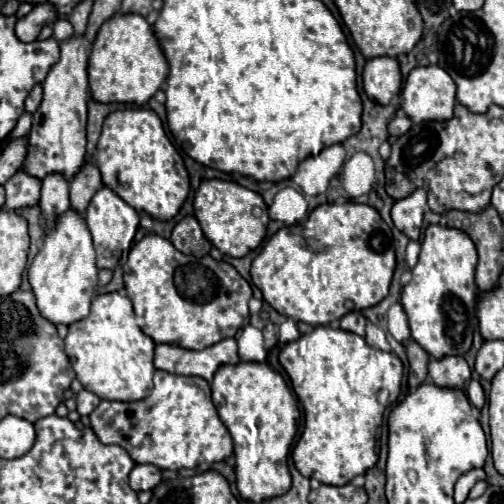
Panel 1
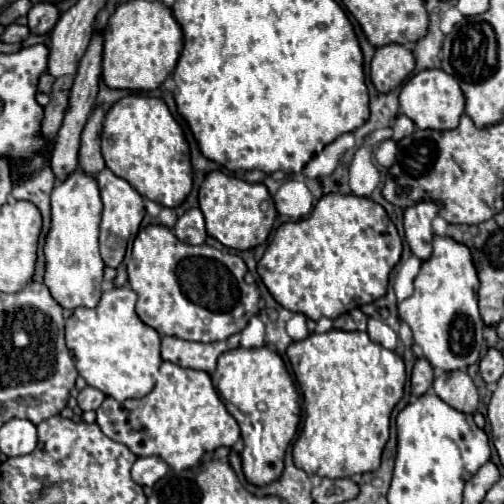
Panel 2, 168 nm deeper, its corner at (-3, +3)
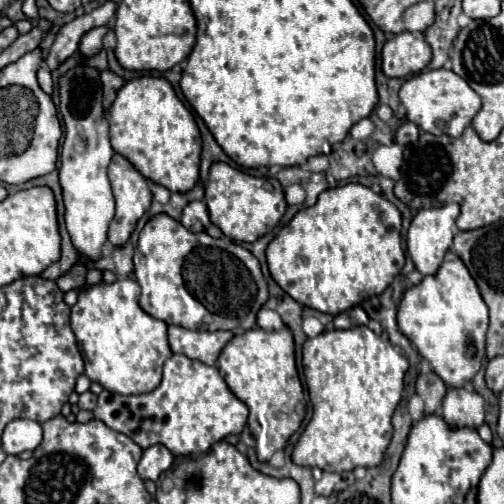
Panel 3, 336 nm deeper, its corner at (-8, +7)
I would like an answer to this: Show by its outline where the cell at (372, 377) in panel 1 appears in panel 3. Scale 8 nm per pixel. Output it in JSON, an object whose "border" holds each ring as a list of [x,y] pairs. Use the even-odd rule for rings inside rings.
{"border":[[[356,326],[350,330],[322,332],[308,338],[302,348],[302,366],[312,404],[312,418],[294,446],[292,462],[308,468],[318,466],[324,472],[346,472],[356,466],[378,466],[390,444],[390,420],[404,392],[404,374],[408,370],[406,356],[398,354],[386,336],[376,336],[368,326]]]}

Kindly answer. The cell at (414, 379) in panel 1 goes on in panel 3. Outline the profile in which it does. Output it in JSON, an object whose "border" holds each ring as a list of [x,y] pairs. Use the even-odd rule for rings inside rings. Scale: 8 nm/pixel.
{"border":[[[434,372],[420,374],[416,380],[416,394],[424,400],[424,414],[436,414],[446,394],[446,384]]]}

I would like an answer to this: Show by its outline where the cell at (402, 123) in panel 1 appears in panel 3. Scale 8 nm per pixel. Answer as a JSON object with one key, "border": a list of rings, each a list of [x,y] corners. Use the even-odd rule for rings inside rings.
{"border":[[[404,120],[402,124],[400,124],[400,128],[396,130],[396,142],[398,144],[410,144],[410,142],[414,142],[414,140],[418,140],[418,126],[416,124],[412,124],[410,120]]]}

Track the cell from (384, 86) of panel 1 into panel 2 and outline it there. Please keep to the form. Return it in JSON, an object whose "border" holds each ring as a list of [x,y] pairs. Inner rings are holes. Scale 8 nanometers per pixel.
{"border":[[[387,44],[377,48],[371,60],[371,82],[379,92],[391,92],[401,86],[415,70],[415,56],[401,44]]]}

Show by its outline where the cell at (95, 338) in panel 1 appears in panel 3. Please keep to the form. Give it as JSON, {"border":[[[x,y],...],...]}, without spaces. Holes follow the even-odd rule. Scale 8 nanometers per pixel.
{"border":[[[116,280],[112,284],[96,284],[84,292],[78,294],[78,302],[72,306],[72,332],[82,346],[86,370],[84,374],[98,382],[102,388],[114,394],[146,394],[152,392],[160,380],[162,380],[162,366],[166,358],[172,356],[172,350],[168,346],[168,334],[166,334],[166,322],[156,320],[148,316],[140,304],[140,286],[136,280]]]}

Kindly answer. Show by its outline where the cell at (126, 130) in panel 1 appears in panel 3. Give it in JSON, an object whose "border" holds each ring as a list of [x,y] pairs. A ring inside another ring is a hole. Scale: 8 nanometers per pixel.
{"border":[[[142,76],[126,82],[108,110],[110,144],[116,154],[132,162],[132,166],[154,184],[170,192],[186,194],[198,182],[202,138],[194,116],[178,100],[174,88],[162,76]]]}

